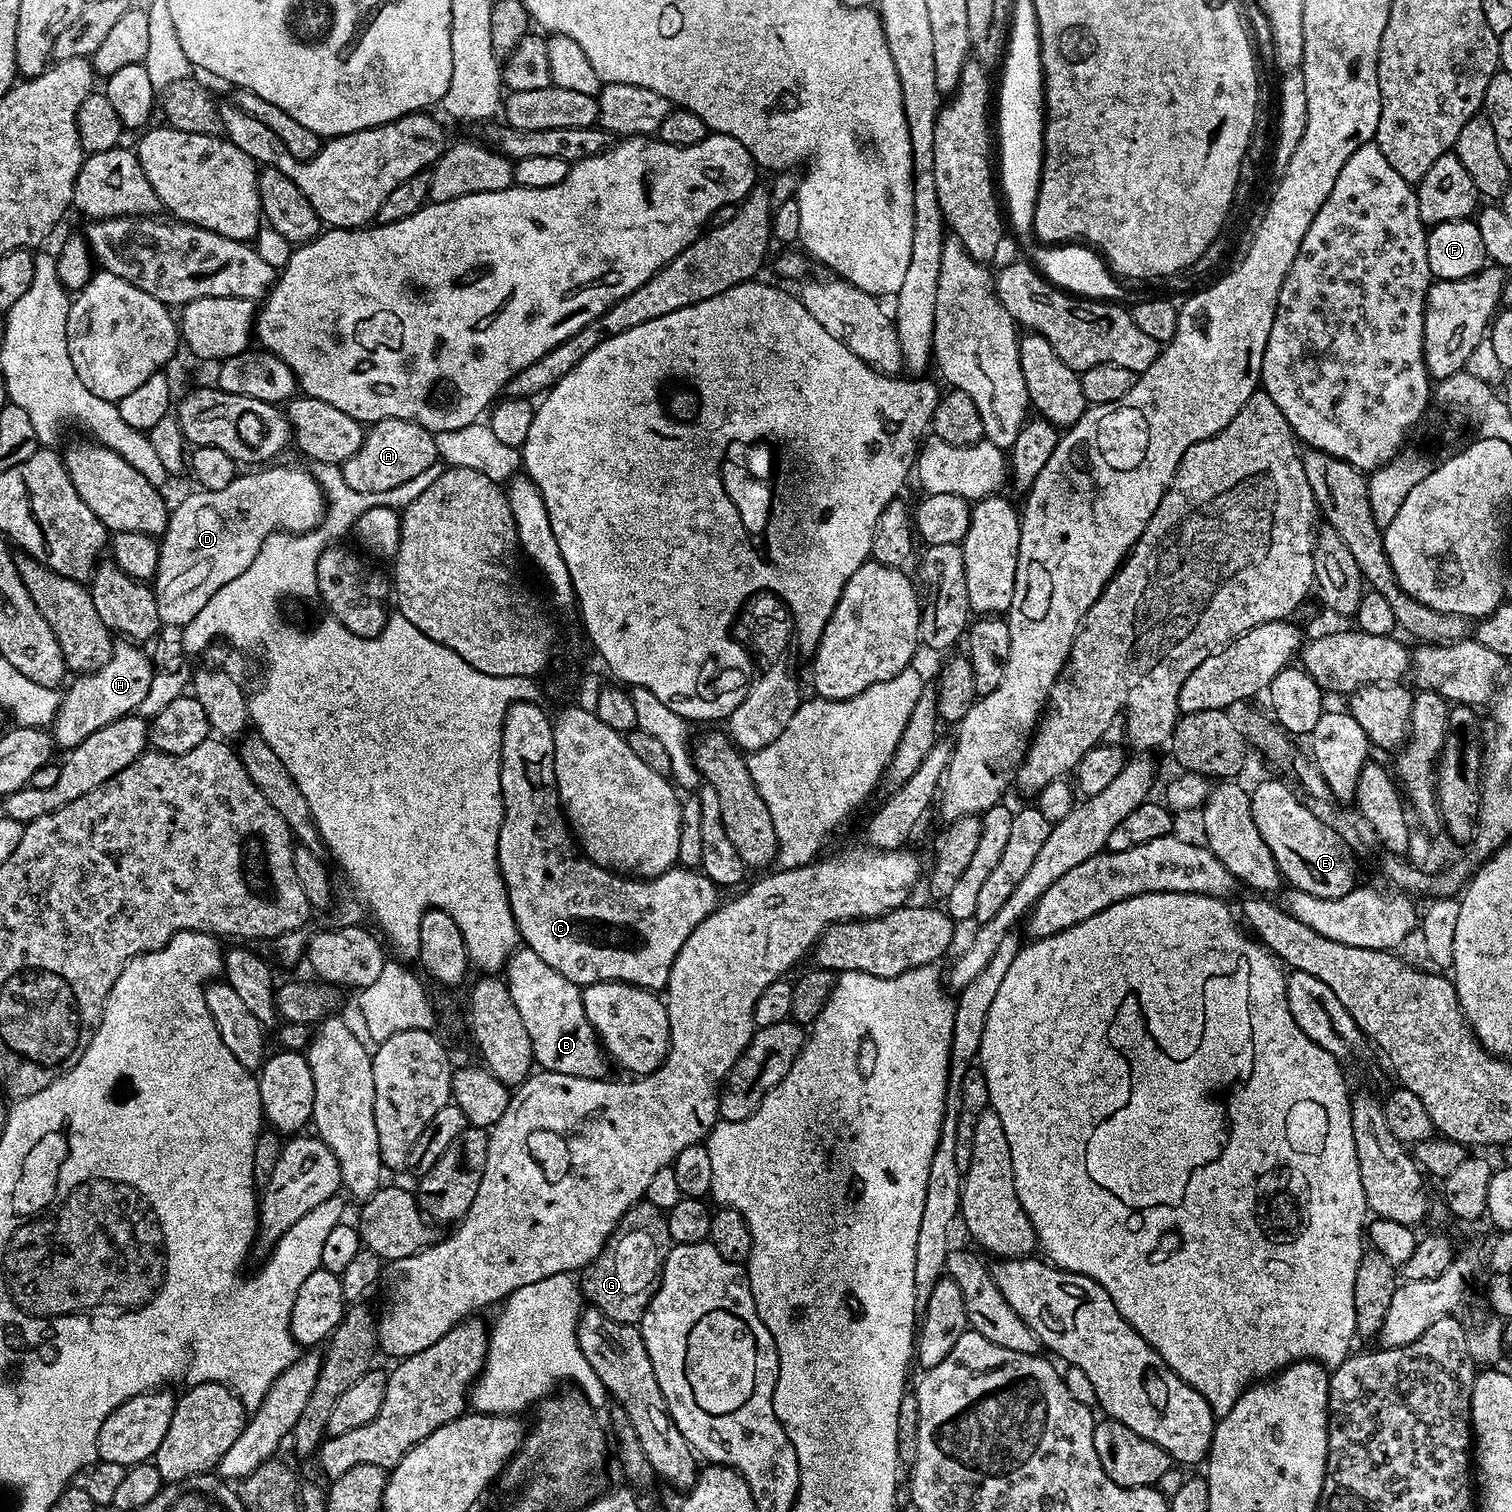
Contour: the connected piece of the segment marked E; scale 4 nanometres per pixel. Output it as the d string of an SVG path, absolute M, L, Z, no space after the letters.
M1264 780L1250 792L1254 826L1258 826L1258 834L1262 834L1262 842L1270 846L1270 854L1274 854L1274 862L1278 866L1281 877L1289 880L1292 888L1302 890L1306 894L1314 894L1318 898L1342 898L1350 889L1357 887L1358 880L1352 873L1352 852L1348 844L1328 824L1323 824L1286 785L1280 780Z

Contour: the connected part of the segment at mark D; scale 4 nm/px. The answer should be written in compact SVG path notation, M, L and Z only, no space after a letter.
M264 466L259 470L248 470L245 474L237 474L234 482L230 482L230 486L226 486L222 490L210 490L205 492L203 490L195 490L180 505L171 509L168 517L168 529L164 531L162 539L159 541L160 557L158 558L158 566L156 567L156 574L154 577L154 591L156 594L156 601L158 602L158 618L161 625L168 624L176 630L183 629L185 624L188 624L194 618L194 614L198 614L198 610L202 610L202 606L206 606L206 602L210 602L210 598L214 598L214 594L218 590L222 590L222 586L226 586L226 582L233 581L238 574L242 574L242 570L246 570L246 566L250 566L250 562L254 562L254 558L258 554L258 550L262 546L262 542L267 536L274 531L290 532L299 534L301 532L308 532L312 528L319 526L320 521L324 517L325 499L324 492L320 488L318 482L312 477L311 471L300 468L270 468L274 466Z

